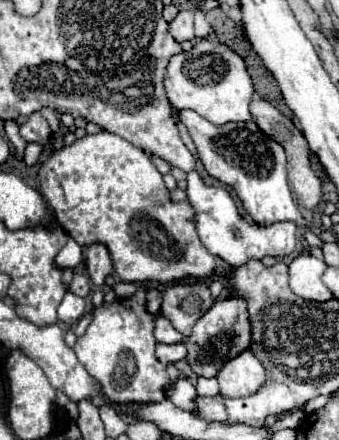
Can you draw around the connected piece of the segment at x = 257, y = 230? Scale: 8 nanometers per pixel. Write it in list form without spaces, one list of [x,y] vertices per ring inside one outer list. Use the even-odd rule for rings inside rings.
[[[191,170],[187,174],[187,202],[193,206],[195,210],[195,228],[197,234],[203,242],[203,246],[209,250],[209,254],[219,256],[221,260],[225,260],[229,266],[239,268],[243,264],[247,264],[251,258],[253,260],[261,260],[265,256],[275,256],[275,258],[283,258],[289,256],[295,250],[297,244],[297,226],[293,222],[275,222],[271,226],[257,226],[257,224],[249,224],[237,210],[235,200],[231,198],[231,194],[227,192],[227,188],[223,186],[207,186],[197,170]]]

